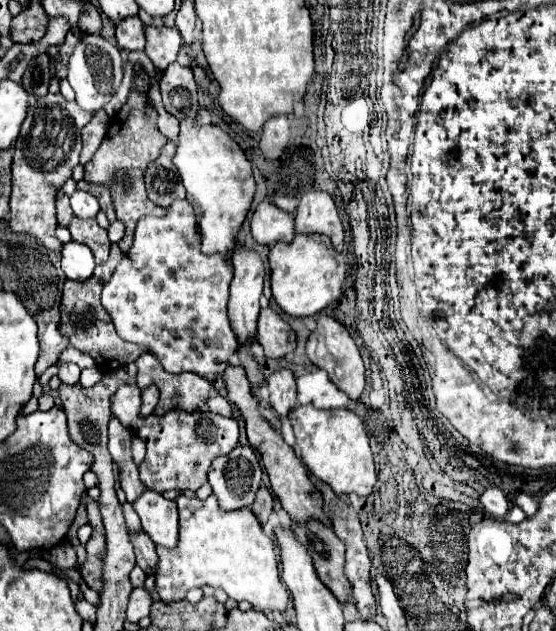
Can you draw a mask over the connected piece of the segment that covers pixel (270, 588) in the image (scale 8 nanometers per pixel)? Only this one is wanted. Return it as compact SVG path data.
M214 495L208 499L200 500L196 497L178 496L178 515L180 515L180 531L178 531L178 545L174 549L156 547L158 553L158 575L156 575L156 591L164 603L184 599L186 593L192 587L214 587L224 589L226 595L234 601L248 601L254 609L274 615L284 613L290 607L290 595L286 591L286 585L280 579L278 569L278 549L272 537L264 535L258 519L250 509L238 509L238 511L224 511L218 507Z

